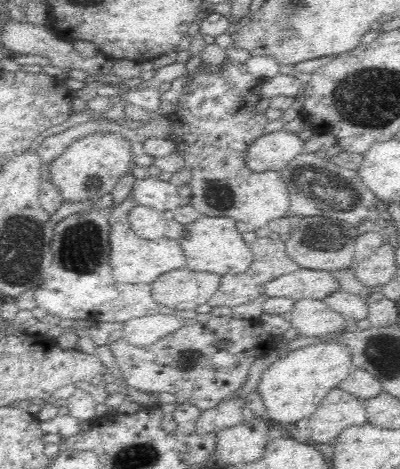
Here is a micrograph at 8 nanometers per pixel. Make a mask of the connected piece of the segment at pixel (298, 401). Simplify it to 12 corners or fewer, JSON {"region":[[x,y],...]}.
{"region":[[335,336],[268,366],[256,390],[272,426],[310,417],[355,368]]}

